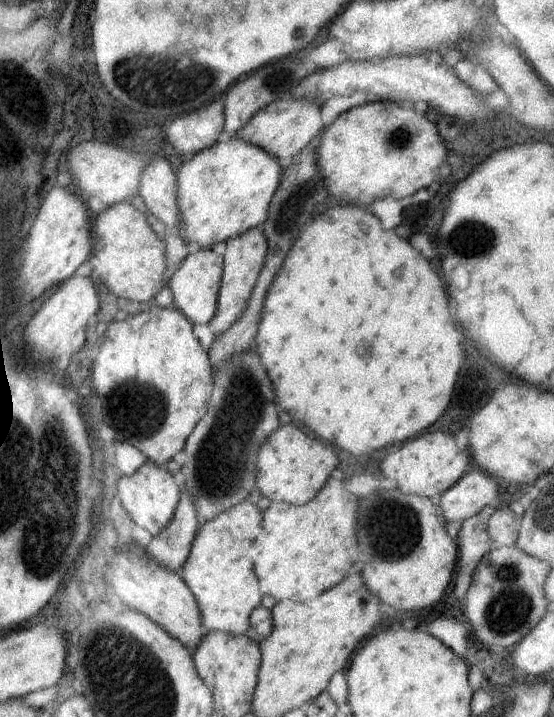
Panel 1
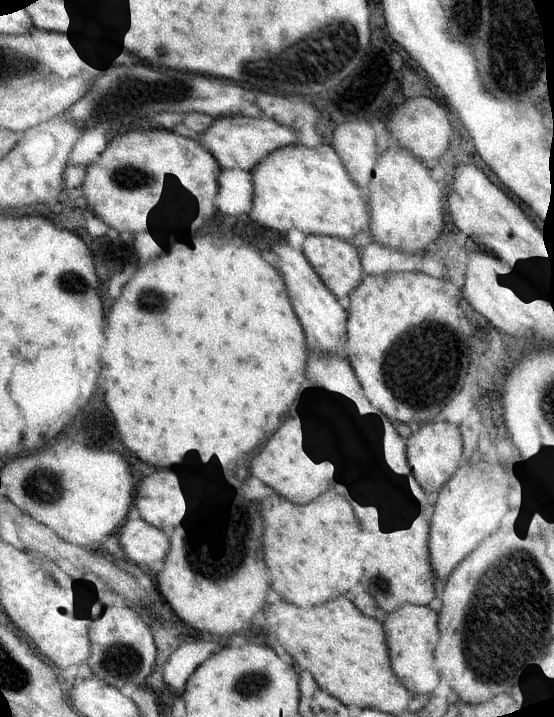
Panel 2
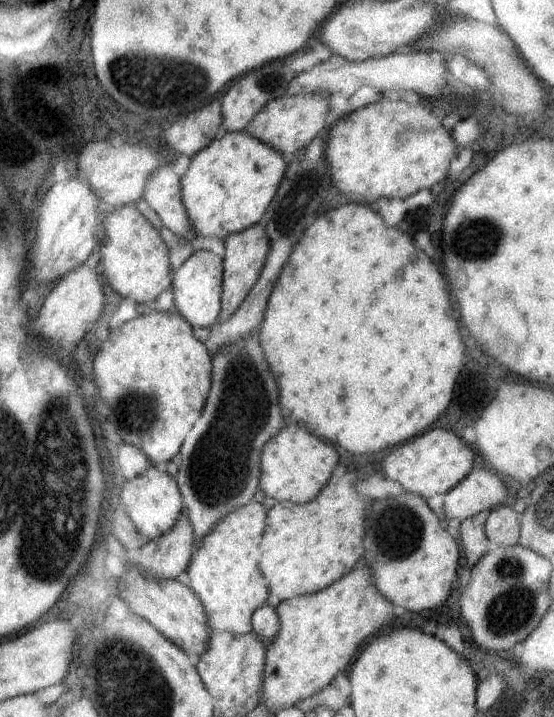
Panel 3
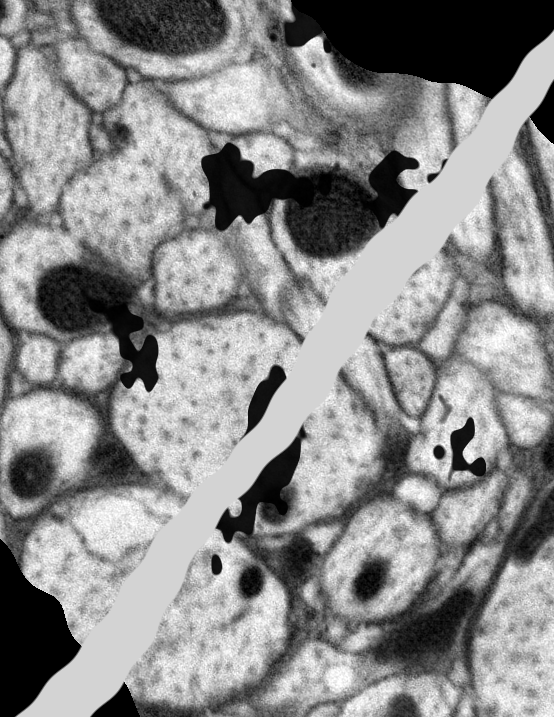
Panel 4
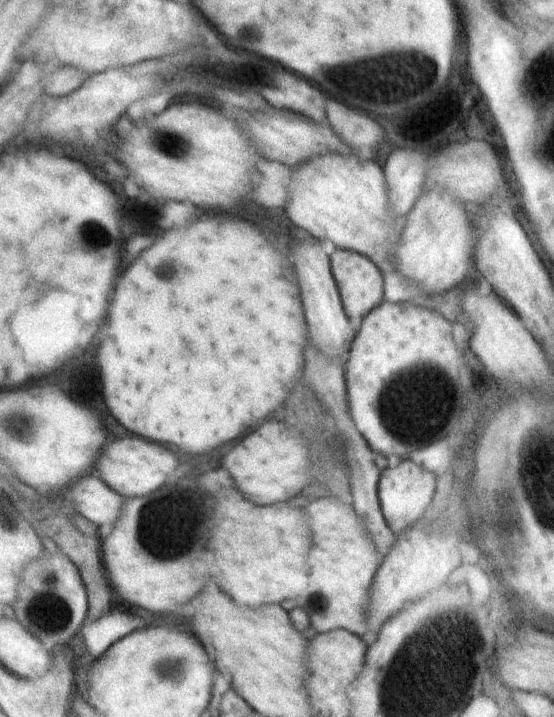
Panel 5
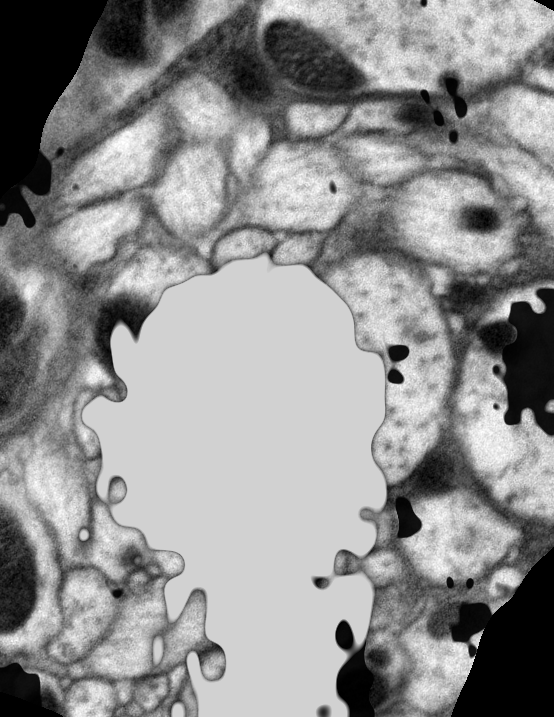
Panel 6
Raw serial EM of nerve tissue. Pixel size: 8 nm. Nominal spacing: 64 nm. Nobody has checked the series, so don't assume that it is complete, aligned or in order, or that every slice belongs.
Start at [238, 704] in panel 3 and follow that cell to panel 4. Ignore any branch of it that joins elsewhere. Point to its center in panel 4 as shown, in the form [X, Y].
[96, 83]

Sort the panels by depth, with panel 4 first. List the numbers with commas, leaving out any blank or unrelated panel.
4, 2, 5, 6, 1, 3

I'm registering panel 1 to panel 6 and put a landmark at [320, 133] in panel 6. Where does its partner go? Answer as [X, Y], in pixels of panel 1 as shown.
[210, 139]

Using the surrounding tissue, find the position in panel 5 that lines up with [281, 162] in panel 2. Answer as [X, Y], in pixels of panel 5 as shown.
[330, 169]

